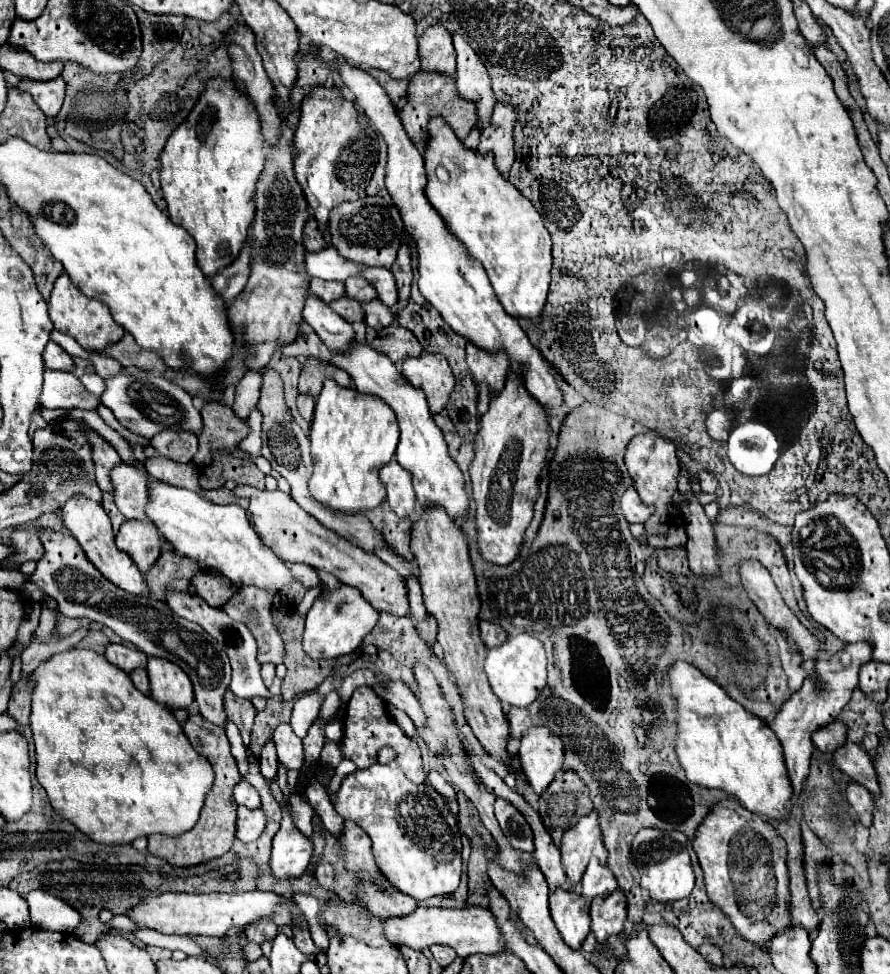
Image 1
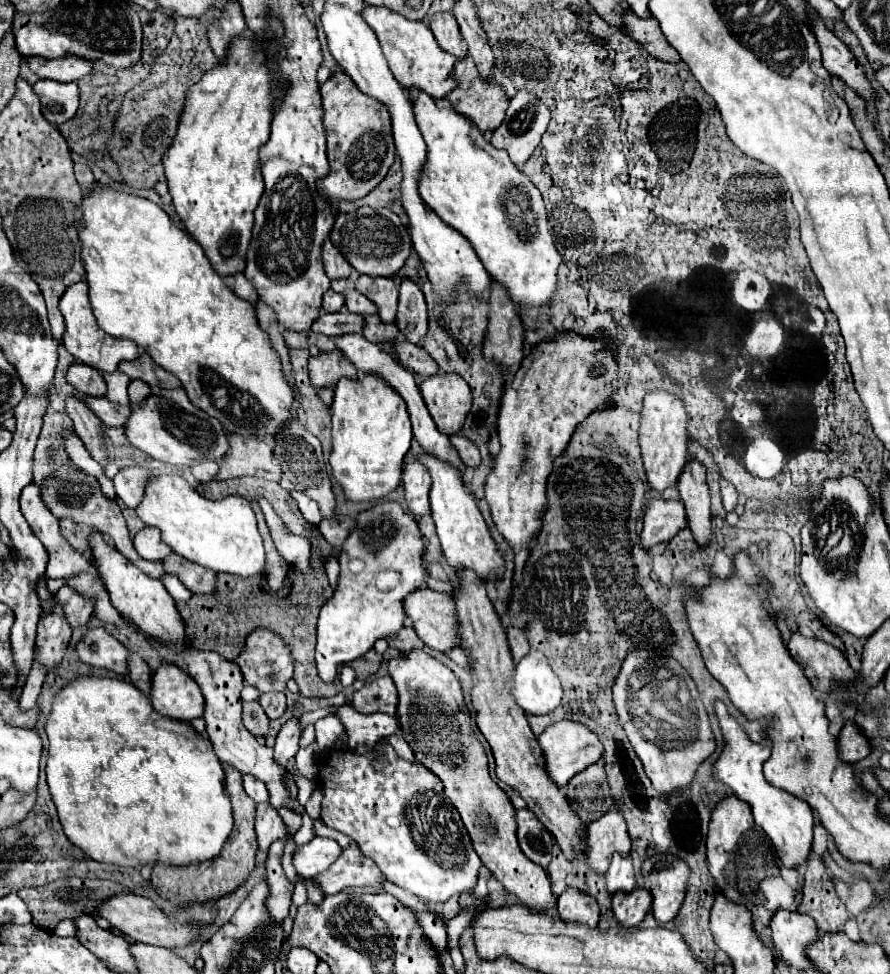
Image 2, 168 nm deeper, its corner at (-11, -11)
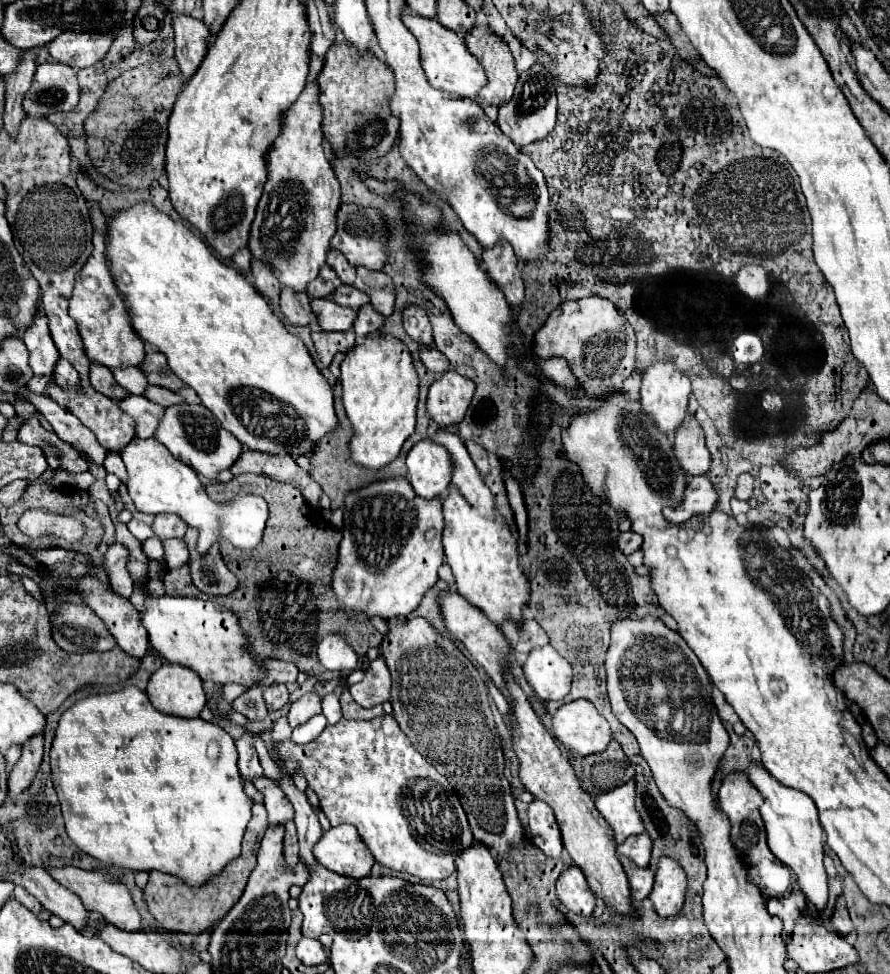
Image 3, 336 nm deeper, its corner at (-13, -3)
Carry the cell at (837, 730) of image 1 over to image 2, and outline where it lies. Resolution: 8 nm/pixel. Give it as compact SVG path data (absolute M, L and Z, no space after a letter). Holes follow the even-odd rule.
M853 720L843 722L843 730L839 734L839 758L843 762L859 762L867 758L871 752L871 742L869 738L855 726Z

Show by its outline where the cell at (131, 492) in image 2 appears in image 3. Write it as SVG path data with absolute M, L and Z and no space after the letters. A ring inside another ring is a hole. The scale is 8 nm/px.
M109 452L107 454L107 458L105 458L105 470L107 472L111 472L111 474L115 474L123 484L127 482L127 468L125 468L125 464L123 464L123 460L115 454L115 452Z

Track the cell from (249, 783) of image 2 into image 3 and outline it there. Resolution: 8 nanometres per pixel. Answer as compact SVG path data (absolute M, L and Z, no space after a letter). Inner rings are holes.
M243 736L241 740L235 742L237 744L237 752L239 752L239 772L241 772L241 778L243 780L255 780L255 778L261 778L265 776L263 774L263 768L261 768L261 762L257 758L257 752L253 748L253 742L249 736Z

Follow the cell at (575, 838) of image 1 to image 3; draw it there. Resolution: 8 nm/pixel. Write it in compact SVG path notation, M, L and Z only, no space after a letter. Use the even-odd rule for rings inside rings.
M629 780L627 784L621 784L595 800L597 810L613 828L617 844L625 842L627 836L637 836L643 832L643 822L633 806L633 790L633 780Z

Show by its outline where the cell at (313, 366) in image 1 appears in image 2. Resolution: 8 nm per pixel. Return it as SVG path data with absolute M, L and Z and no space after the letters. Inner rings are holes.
M339 348L331 350L331 352L317 352L311 354L309 358L309 376L311 376L311 384L315 388L321 386L335 386L339 378L357 378L357 370L355 366L351 366L351 362L347 362L347 358L343 358L343 352Z

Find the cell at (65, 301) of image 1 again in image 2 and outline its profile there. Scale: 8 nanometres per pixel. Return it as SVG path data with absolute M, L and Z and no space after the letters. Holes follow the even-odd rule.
M81 280L73 286L67 288L67 292L63 294L61 302L59 302L59 308L65 316L65 336L63 336L63 346L69 350L69 354L91 366L91 368L97 368L99 372L115 372L119 362L123 360L135 360L141 356L139 352L139 346L133 342L133 340L123 340L123 338L115 338L115 336L109 336L107 332L103 332L97 322L95 322L95 316L91 314L91 304L89 304L89 298L87 298L87 282Z

